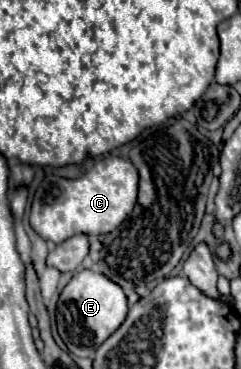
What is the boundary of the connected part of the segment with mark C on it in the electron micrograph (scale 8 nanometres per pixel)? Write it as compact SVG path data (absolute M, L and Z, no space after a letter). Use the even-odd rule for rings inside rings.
M117 156L101 158L89 172L75 180L49 176L35 190L29 224L43 240L55 244L75 234L109 234L133 210L137 202L137 180L135 166Z

